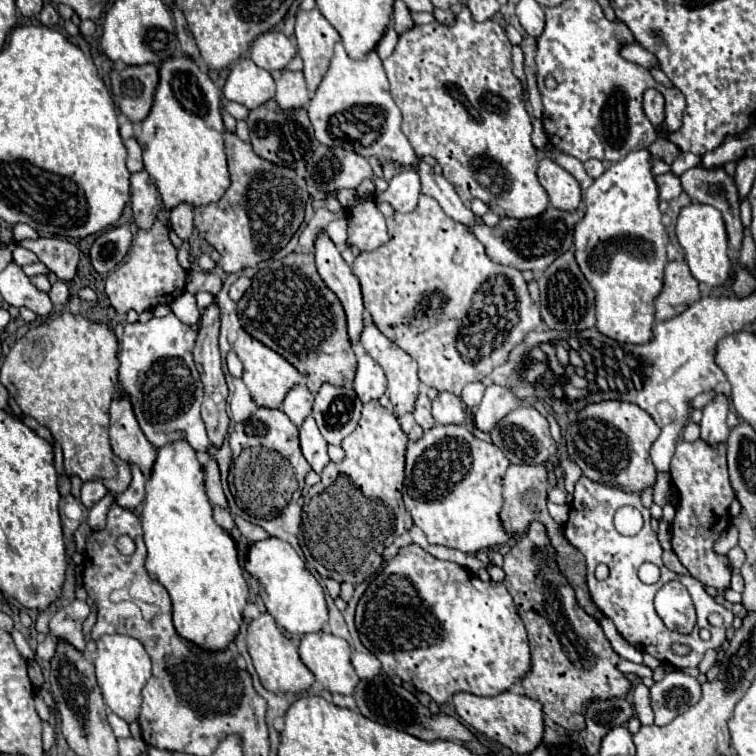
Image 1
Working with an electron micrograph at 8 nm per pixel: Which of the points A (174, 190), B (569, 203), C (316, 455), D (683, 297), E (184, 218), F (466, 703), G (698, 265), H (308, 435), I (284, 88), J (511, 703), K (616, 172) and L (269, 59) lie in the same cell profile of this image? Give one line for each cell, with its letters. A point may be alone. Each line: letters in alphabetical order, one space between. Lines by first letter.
A
B
C H
D
E
F J
G
I
K
L

